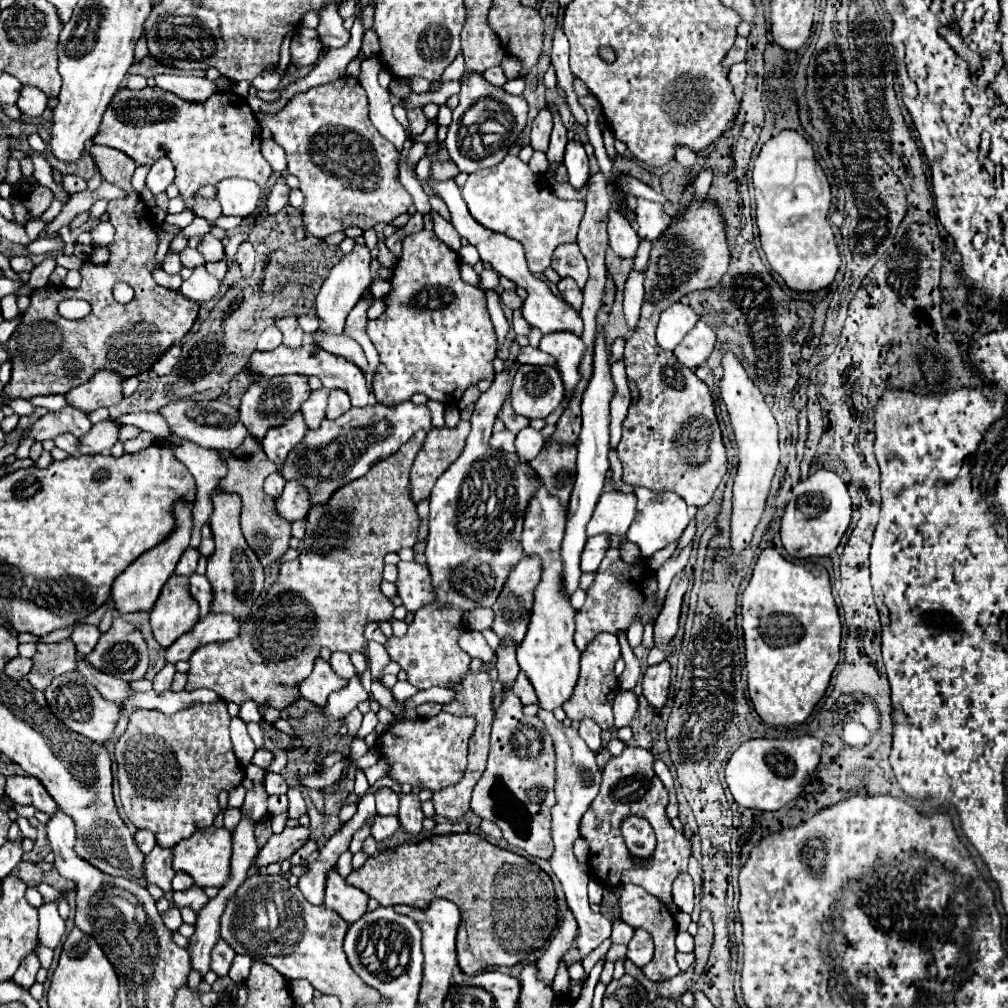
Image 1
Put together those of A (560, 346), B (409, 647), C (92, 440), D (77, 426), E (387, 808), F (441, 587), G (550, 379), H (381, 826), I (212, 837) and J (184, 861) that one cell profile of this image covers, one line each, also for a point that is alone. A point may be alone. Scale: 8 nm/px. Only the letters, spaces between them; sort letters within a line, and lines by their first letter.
A
B F
C
D
E
G
H
I J

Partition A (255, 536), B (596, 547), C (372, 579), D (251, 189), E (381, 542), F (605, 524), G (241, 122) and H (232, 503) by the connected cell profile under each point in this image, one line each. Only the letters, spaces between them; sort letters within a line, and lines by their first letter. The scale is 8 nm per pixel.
A
B
C E
D
F
G
H

